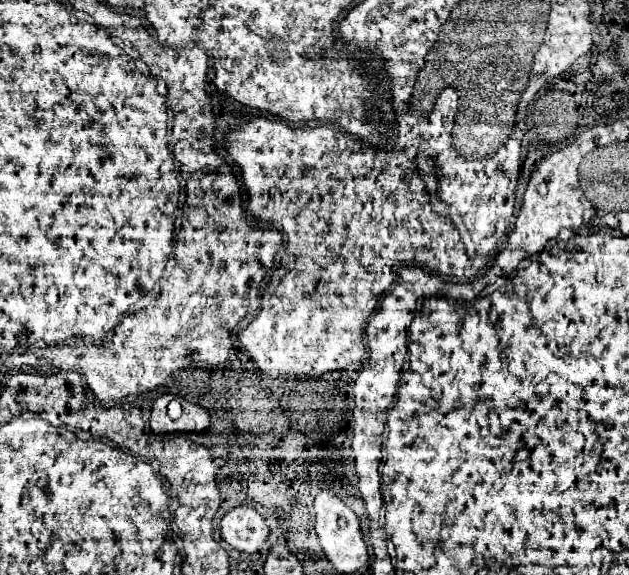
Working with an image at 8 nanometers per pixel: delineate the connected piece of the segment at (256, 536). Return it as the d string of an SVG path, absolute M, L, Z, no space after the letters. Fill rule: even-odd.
M236 507L222 519L220 533L230 547L242 553L258 553L268 541L270 529L258 511Z

